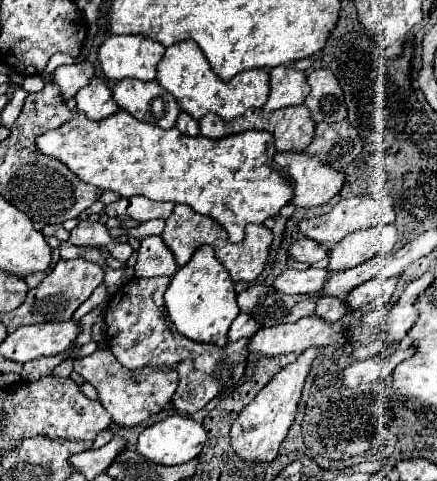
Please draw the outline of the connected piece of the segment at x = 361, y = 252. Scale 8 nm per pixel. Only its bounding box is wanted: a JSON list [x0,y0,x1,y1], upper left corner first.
[327,224,397,270]

